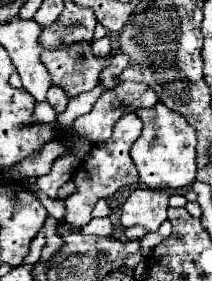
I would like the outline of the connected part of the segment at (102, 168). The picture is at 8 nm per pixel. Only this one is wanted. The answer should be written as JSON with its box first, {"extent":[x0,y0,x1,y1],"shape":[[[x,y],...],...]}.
{"extent":[66,113,142,227],"shape":[[[136,113],[124,115],[124,119],[116,123],[112,139],[108,143],[100,143],[92,147],[90,157],[80,165],[80,169],[74,175],[78,189],[66,197],[66,221],[70,225],[84,227],[92,219],[90,211],[98,199],[106,199],[114,195],[120,187],[138,183],[138,171],[134,165],[130,165],[130,147],[140,137],[140,133],[142,133],[142,121],[138,119],[138,115]]]}

